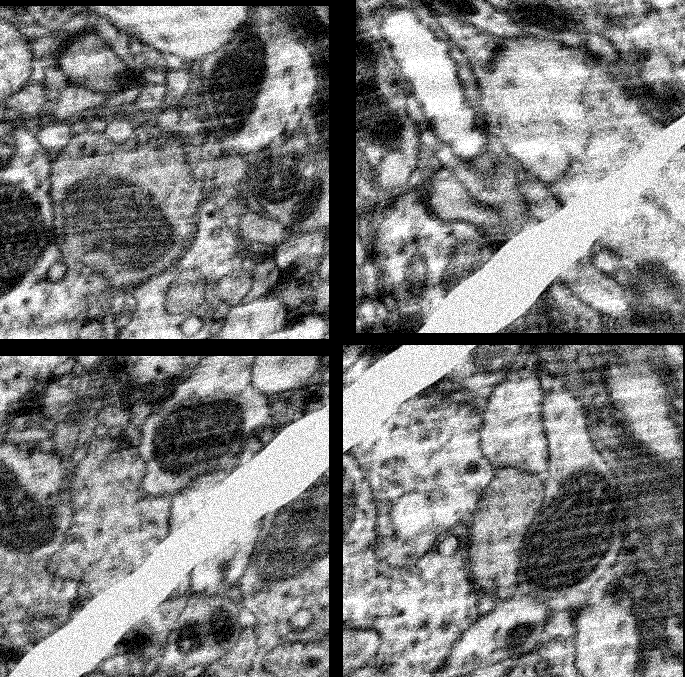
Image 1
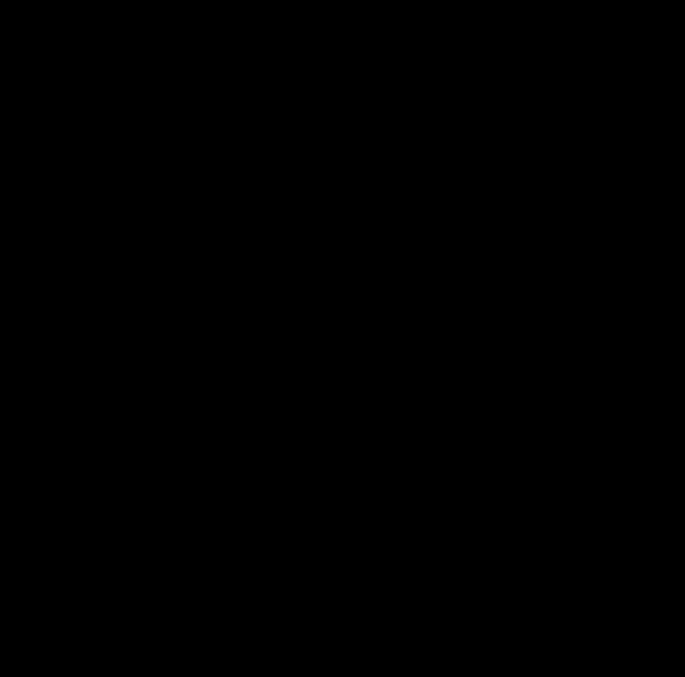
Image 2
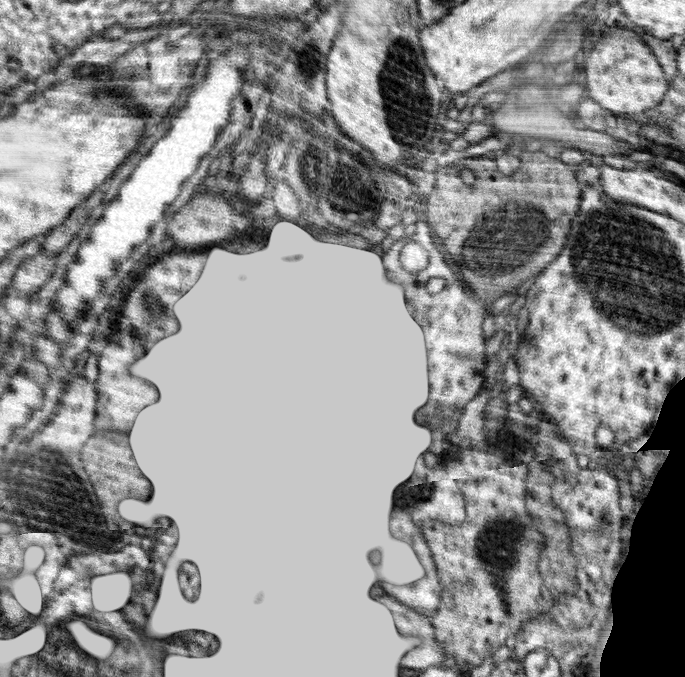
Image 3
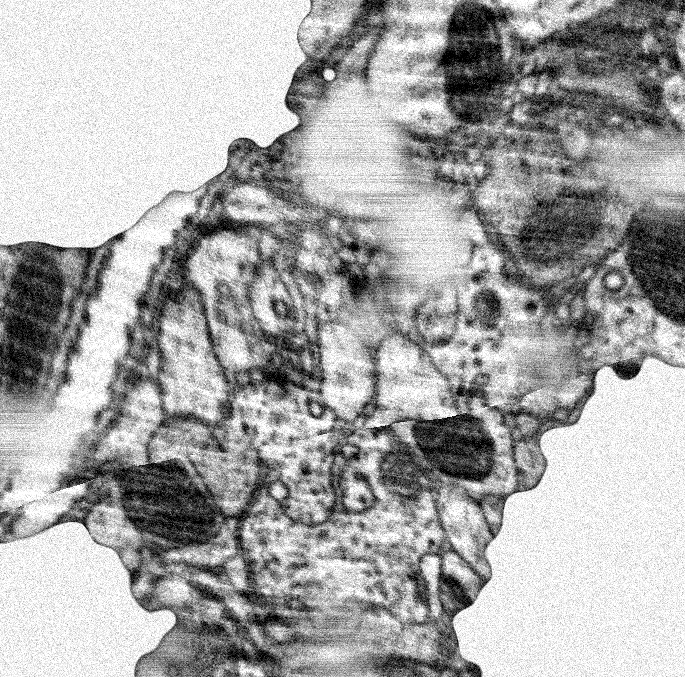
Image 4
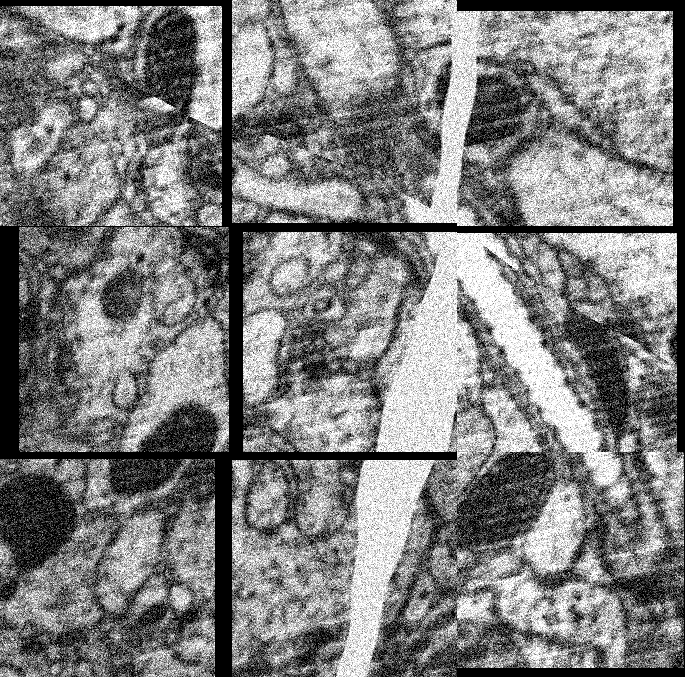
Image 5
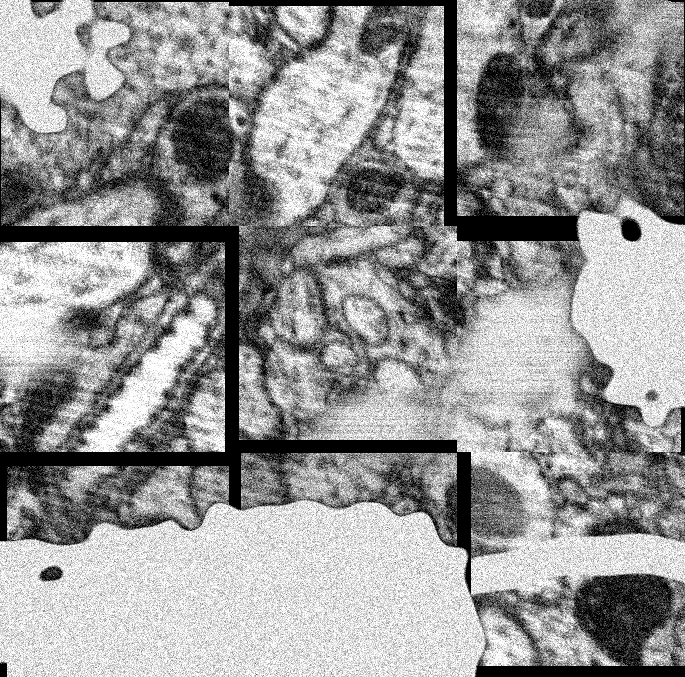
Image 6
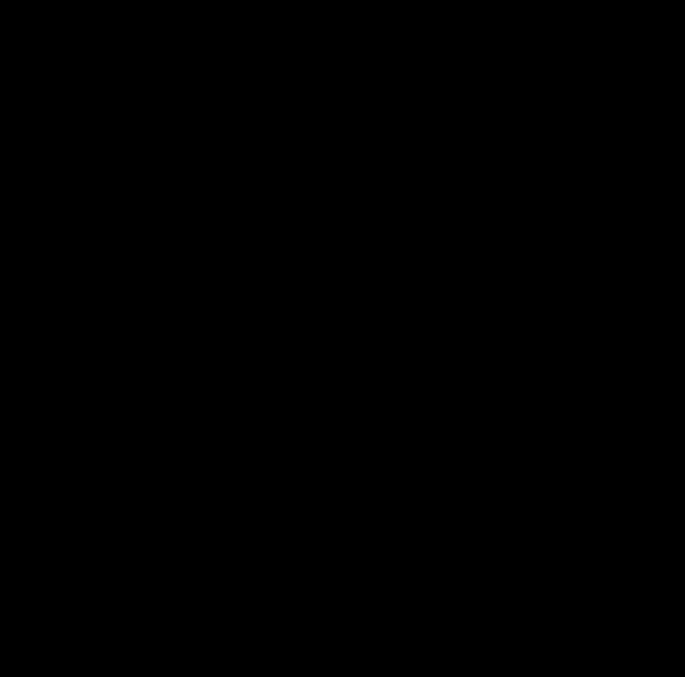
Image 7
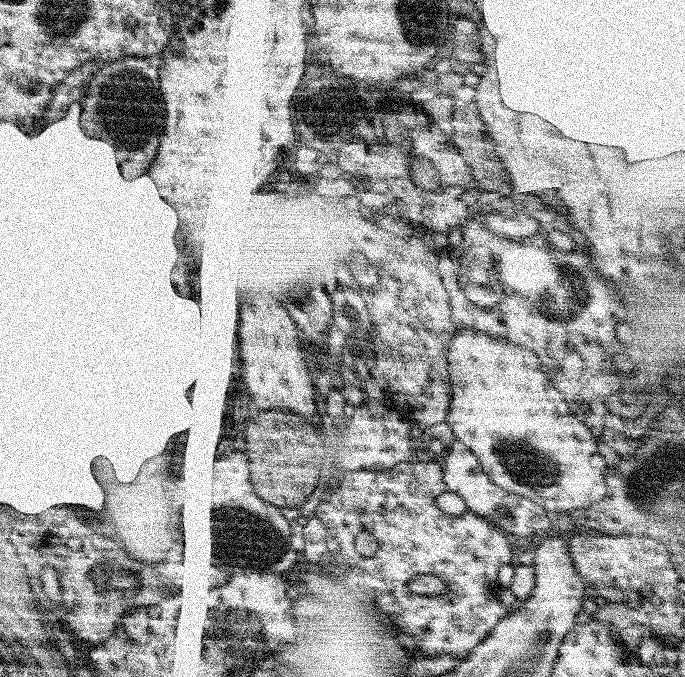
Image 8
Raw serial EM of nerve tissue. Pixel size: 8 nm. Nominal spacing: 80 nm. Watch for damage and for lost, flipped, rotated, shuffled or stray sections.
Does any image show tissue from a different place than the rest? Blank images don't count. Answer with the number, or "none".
none

